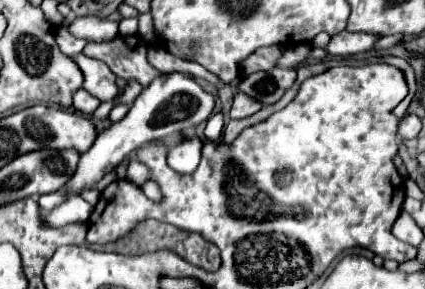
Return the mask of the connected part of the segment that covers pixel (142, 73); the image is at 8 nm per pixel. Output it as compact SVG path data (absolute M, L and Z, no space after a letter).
M119 35L113 41L87 43L83 53L107 63L119 79L135 79L141 87L147 87L155 77L163 75L147 61L147 47L139 35Z

